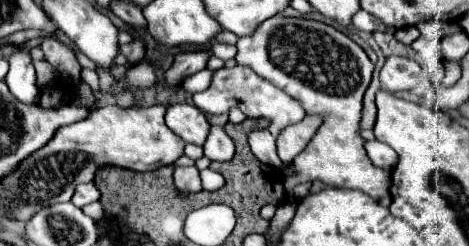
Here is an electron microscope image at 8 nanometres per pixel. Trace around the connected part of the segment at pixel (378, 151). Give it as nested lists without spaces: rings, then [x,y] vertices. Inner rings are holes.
[[[378,140],[366,142],[366,152],[368,152],[374,166],[380,166],[380,168],[386,168],[386,170],[392,170],[398,162],[396,152],[388,144],[378,142]]]

